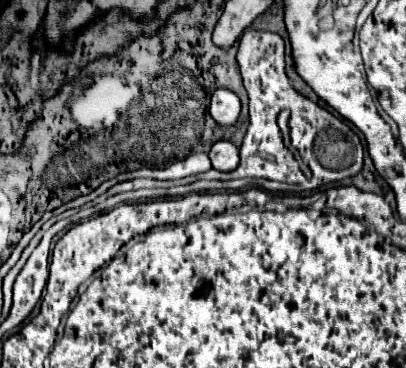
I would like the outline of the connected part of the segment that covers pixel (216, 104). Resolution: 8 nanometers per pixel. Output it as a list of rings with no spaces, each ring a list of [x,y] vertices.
[[[218,88],[210,98],[210,114],[222,126],[230,126],[240,116],[240,98],[226,88]]]

